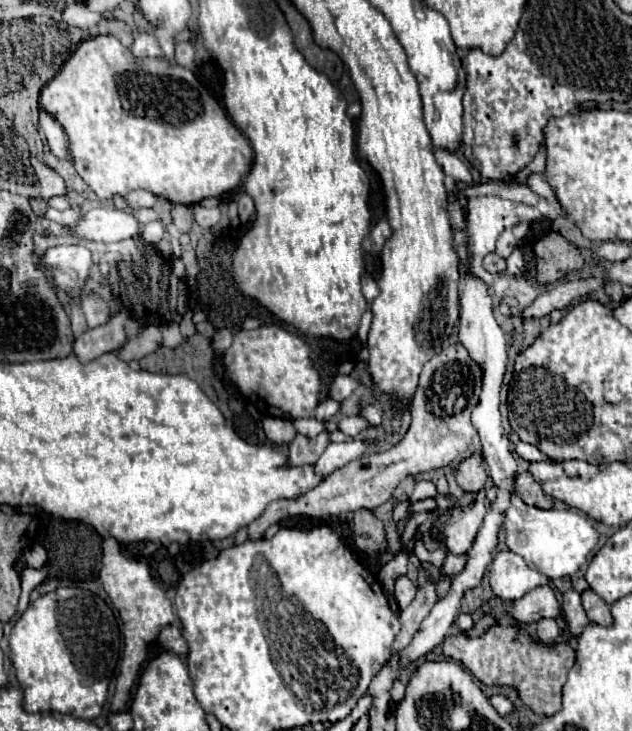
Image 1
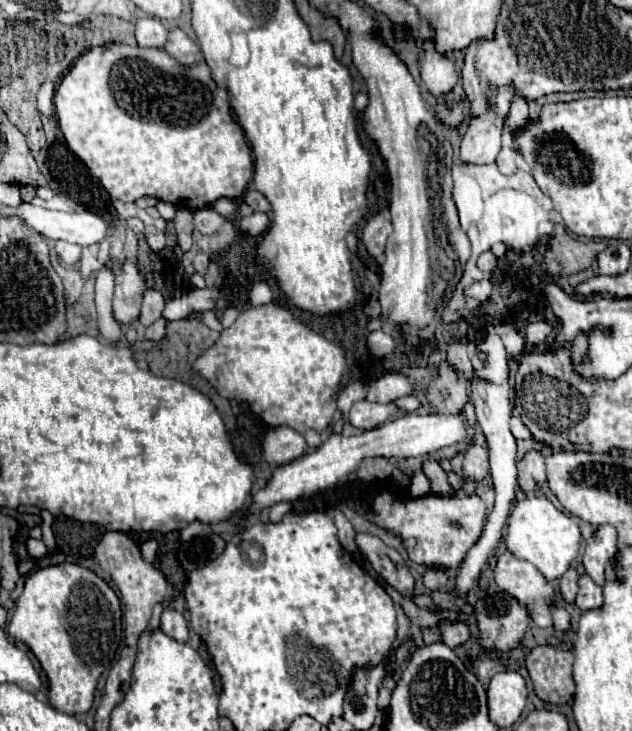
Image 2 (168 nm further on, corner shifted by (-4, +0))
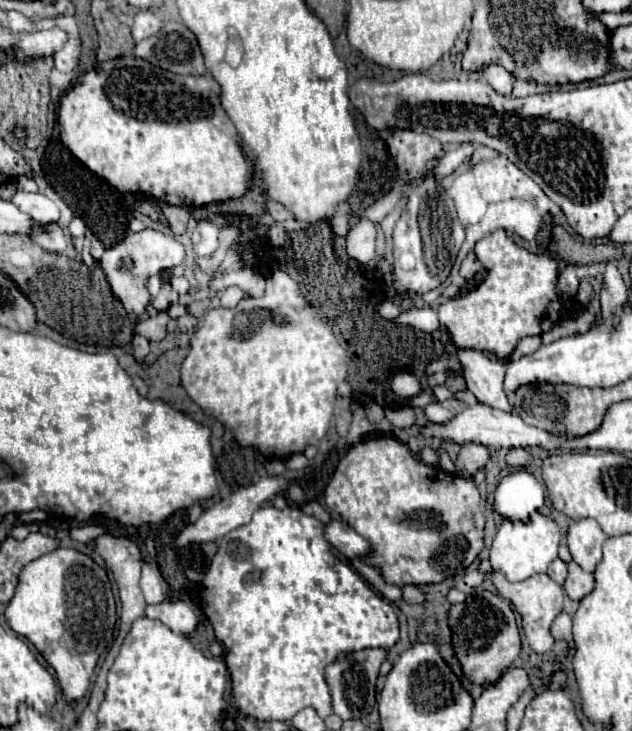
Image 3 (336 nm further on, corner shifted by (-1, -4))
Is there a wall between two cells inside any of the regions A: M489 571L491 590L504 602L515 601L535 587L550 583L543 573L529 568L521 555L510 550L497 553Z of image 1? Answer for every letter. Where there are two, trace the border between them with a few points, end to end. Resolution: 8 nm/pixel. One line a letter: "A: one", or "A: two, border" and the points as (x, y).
A: one

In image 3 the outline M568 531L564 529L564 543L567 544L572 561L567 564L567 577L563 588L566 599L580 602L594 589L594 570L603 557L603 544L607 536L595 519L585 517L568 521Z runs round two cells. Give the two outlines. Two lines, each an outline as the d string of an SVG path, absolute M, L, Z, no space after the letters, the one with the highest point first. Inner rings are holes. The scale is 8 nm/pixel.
M585 517L568 521L568 531L564 529L564 543L567 544L572 559L584 571L593 573L603 557L603 544L607 536L595 519Z
M574 560L567 564L567 577L564 580L563 588L565 590L566 599L574 599L574 604L580 602L585 595L594 589L594 574L584 571Z

